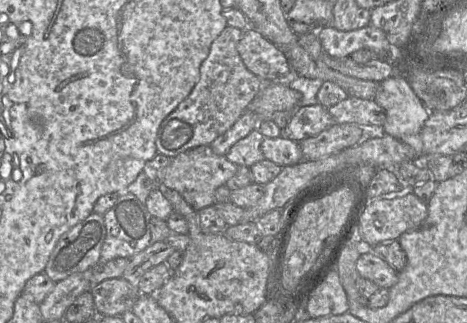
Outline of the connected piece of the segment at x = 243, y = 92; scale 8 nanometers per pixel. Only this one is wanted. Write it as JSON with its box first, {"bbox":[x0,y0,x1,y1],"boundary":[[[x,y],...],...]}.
{"bbox":[155,25,262,158],"boundary":[[[227,25],[212,42],[208,56],[200,65],[199,81],[190,94],[160,124],[155,140],[158,153],[173,158],[188,149],[210,145],[232,127],[260,91],[262,80],[247,69],[236,48],[243,31]]]}

